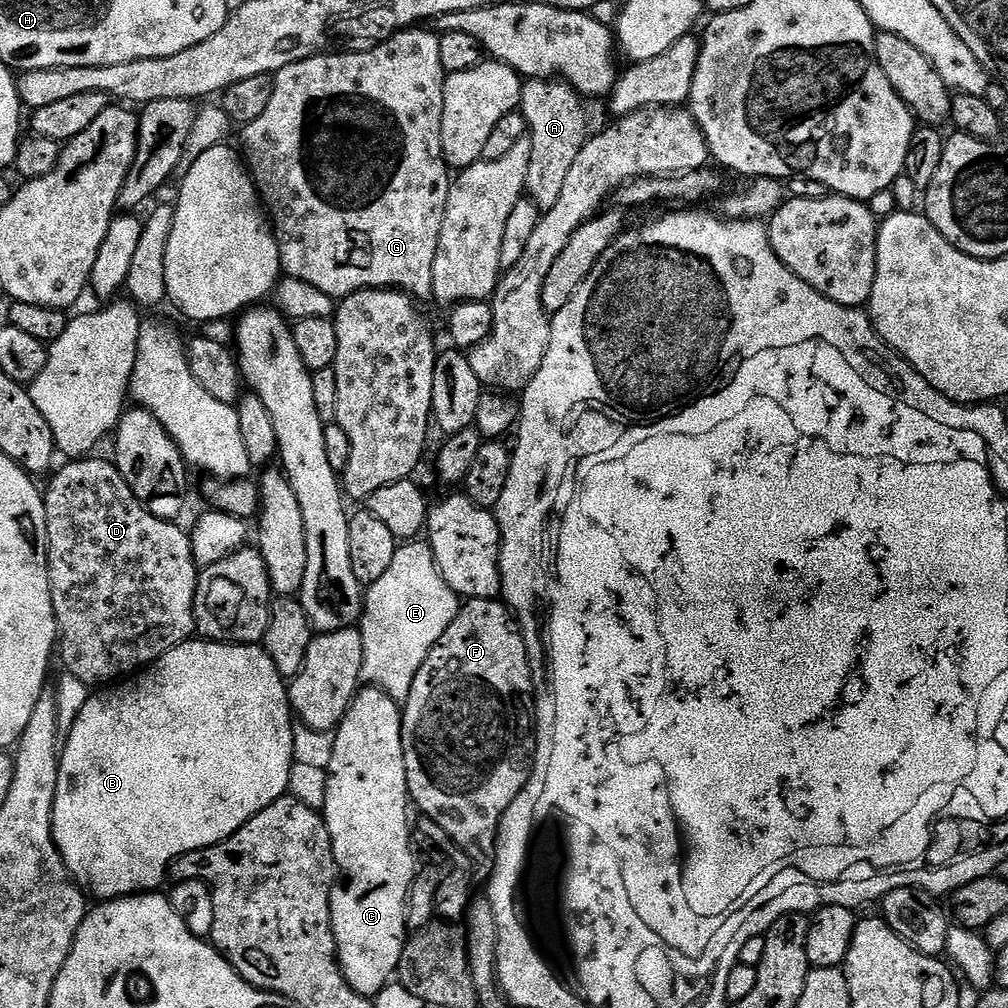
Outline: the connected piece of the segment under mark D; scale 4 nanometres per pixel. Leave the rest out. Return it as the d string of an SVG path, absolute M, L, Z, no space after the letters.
M69 459L65 468L51 477L48 492L46 488L43 493L48 577L63 671L89 686L112 686L147 668L174 646L193 639L200 572L191 535L185 529L183 532L179 523L150 514L111 459L92 459Z

